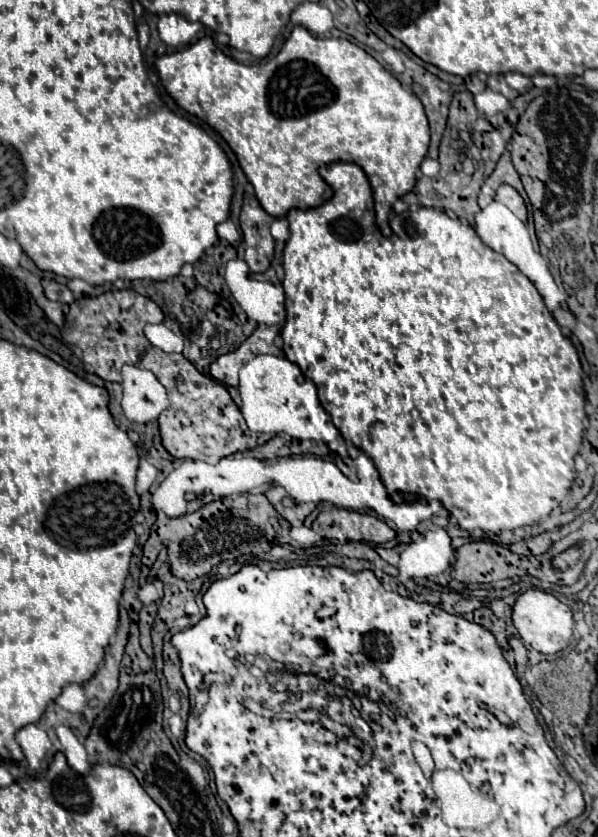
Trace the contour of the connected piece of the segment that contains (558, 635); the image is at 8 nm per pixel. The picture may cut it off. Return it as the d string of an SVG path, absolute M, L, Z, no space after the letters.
M530 589L522 593L514 603L514 625L520 631L520 637L524 637L526 645L532 645L538 651L558 653L570 643L574 619L572 619L572 611L568 609L568 605L558 601L554 595L546 591Z

